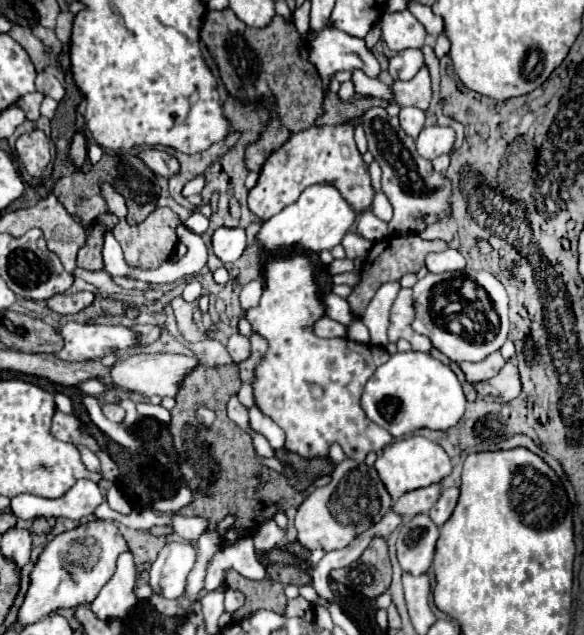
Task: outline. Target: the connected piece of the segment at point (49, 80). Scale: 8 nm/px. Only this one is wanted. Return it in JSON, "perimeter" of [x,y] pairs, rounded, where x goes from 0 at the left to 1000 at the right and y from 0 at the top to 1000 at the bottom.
{"perimeter":[[[68,113],[62,120],[62,142],[92,157],[106,157],[106,151],[111,150],[110,135],[99,129],[99,123],[92,123],[89,117],[79,117],[79,113]]]}

